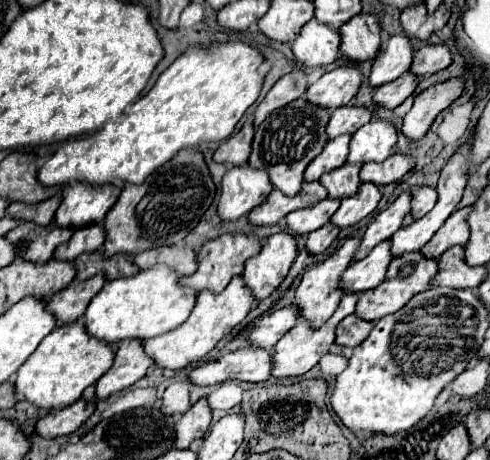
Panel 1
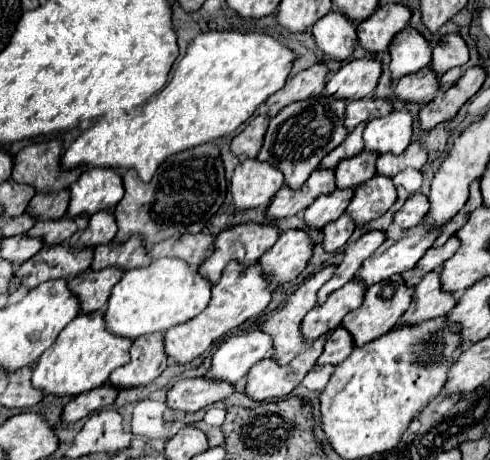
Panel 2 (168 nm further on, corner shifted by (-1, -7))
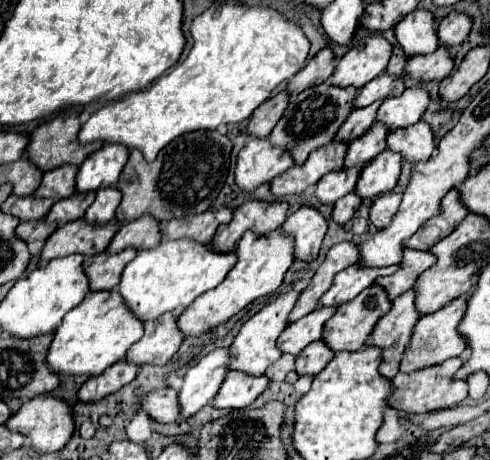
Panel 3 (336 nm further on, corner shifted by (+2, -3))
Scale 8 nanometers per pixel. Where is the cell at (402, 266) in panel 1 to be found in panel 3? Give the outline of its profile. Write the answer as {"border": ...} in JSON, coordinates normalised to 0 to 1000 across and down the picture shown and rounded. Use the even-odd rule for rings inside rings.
{"border":[[[759,617],[747,626],[747,635],[735,635],[714,661],[698,661],[690,678],[661,704],[661,739],[678,761],[735,761],[747,752],[747,739],[755,735],[755,722],[763,717],[763,704],[771,704],[771,687],[784,687],[784,678],[796,674],[796,648],[788,643],[784,626],[771,626]]]}

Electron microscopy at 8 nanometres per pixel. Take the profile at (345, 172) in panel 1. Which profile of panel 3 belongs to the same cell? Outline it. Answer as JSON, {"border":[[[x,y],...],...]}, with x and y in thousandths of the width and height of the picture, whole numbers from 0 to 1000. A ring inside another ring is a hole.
{"border":[[[763,270],[739,300],[710,313],[702,365],[722,365],[722,361],[739,365],[771,335],[780,335],[788,322],[788,296],[792,296],[792,278],[784,270]]]}

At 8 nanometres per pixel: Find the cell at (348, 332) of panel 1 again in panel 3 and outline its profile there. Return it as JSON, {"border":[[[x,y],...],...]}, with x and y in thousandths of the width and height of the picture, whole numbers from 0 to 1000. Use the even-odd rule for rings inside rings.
{"border":[[[649,739],[641,748],[633,748],[633,757],[624,757],[624,765],[616,765],[604,778],[604,809],[616,813],[637,813],[645,817],[657,800],[665,800],[665,791],[682,778],[682,761],[661,743]]]}

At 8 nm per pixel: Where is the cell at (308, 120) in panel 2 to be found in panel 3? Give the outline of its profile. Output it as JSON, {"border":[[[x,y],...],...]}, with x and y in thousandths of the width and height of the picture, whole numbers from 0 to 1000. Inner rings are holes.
{"border":[[[653,183],[653,187],[612,200],[608,209],[596,209],[580,252],[567,261],[567,270],[559,274],[547,304],[559,317],[584,322],[584,330],[592,330],[592,339],[600,343],[604,357],[620,357],[629,348],[633,330],[661,322],[665,313],[678,309],[690,278],[698,274],[706,252],[718,243],[722,209],[727,209],[722,191],[714,191],[714,187],[690,191],[678,183]]]}

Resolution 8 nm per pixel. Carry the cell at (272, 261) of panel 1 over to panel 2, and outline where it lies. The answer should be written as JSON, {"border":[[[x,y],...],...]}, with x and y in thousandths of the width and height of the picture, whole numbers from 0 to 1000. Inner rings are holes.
{"border":[[[586,500],[533,557],[533,578],[557,617],[602,609],[639,557],[639,522],[622,500]]]}

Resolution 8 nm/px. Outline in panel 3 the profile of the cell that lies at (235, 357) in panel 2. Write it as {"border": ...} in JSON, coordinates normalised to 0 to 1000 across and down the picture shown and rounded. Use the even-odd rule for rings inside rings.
{"border":[[[469,752],[441,757],[380,809],[376,835],[363,857],[371,909],[400,900],[437,865],[437,852],[445,852],[445,835],[453,835],[461,809],[469,809],[469,783]]]}

